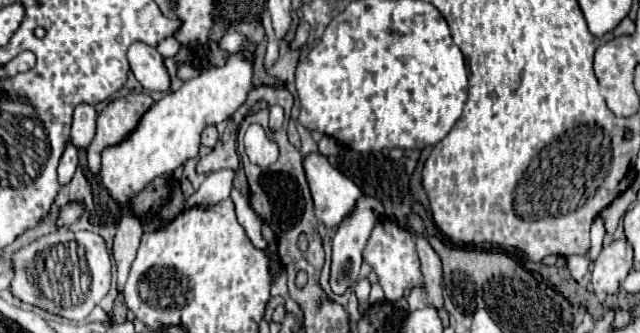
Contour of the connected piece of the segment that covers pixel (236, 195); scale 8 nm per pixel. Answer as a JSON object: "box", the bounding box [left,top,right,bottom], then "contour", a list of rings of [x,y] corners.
{"box":[231,187,267,249],"contour":[[[233,187],[233,191],[231,191],[231,201],[235,203],[237,219],[239,219],[239,223],[245,227],[245,231],[247,231],[251,243],[253,243],[255,247],[259,247],[259,249],[265,249],[265,247],[267,247],[267,241],[265,241],[263,235],[261,235],[261,223],[263,223],[263,221],[261,221],[261,217],[253,211],[253,207],[247,203],[249,199],[247,199],[239,189]]]}

